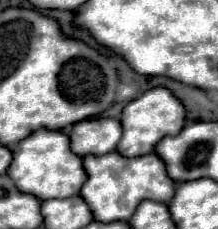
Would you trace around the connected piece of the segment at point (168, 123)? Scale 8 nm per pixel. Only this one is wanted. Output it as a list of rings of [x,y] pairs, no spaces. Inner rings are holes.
[[[155,87],[145,91],[141,97],[129,101],[121,111],[121,141],[117,145],[117,153],[123,157],[139,157],[153,151],[153,147],[167,135],[179,133],[179,129],[185,123],[185,107],[179,99],[173,97],[173,93],[165,87]]]

